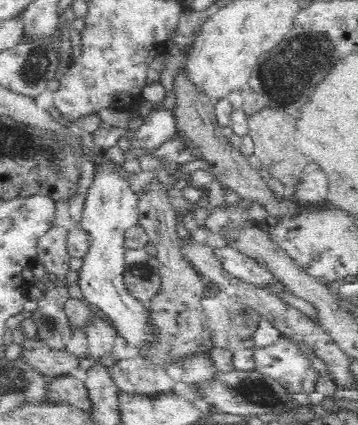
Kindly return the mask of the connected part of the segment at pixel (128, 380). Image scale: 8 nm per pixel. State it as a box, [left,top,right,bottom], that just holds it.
[108,356,175,397]

